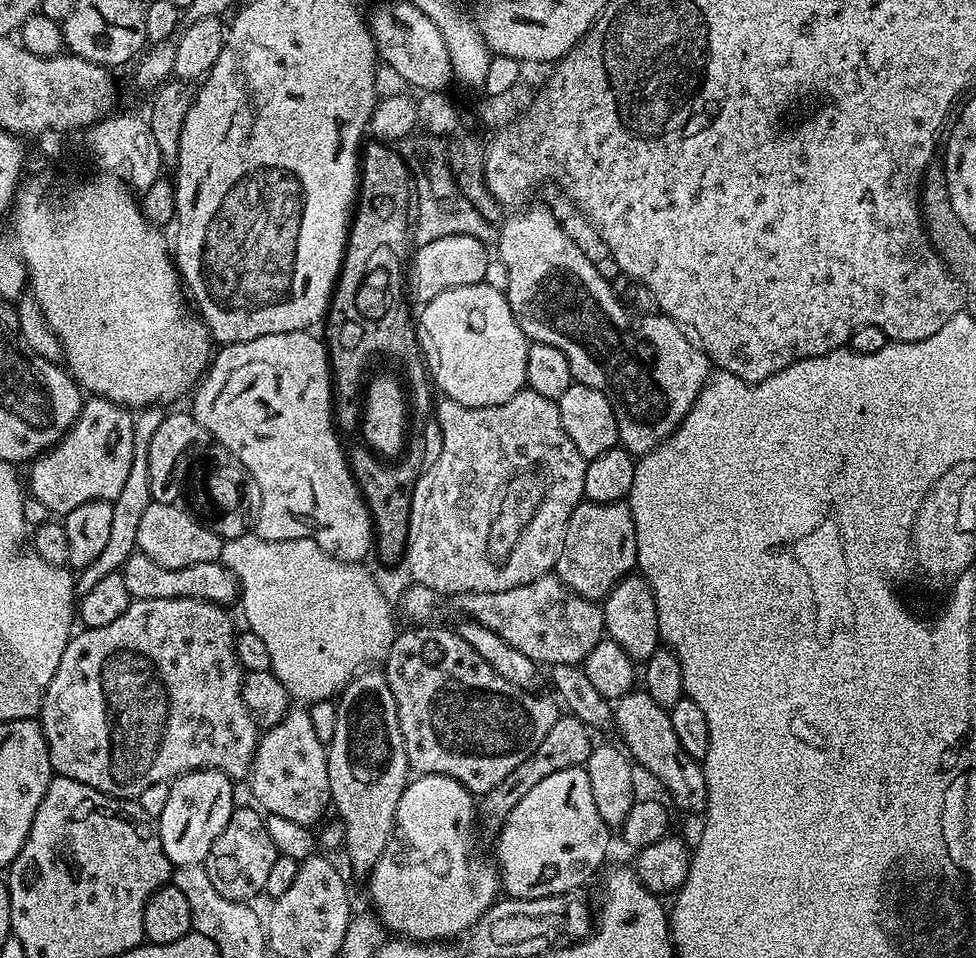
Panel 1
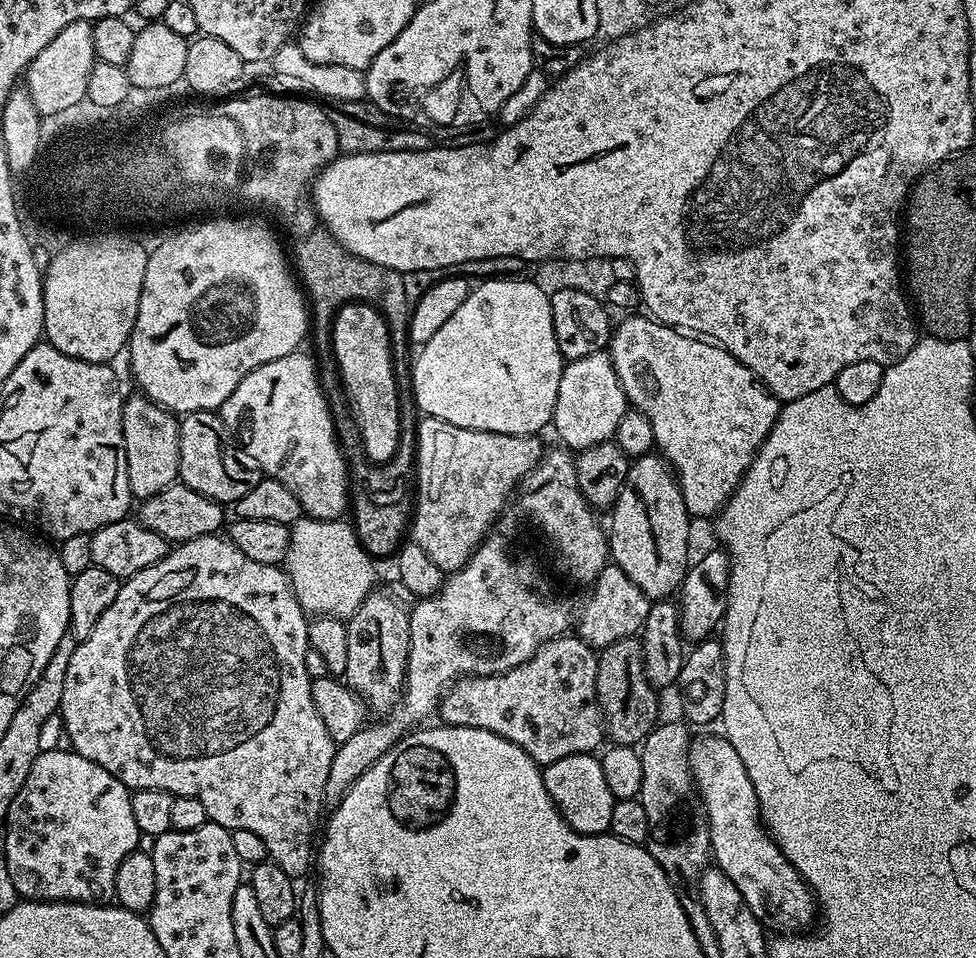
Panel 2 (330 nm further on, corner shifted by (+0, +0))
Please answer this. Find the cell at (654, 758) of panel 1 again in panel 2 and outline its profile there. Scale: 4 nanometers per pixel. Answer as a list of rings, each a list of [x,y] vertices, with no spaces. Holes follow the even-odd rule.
[[[723,735],[704,736],[701,740],[693,739],[689,745],[689,764],[692,770],[692,781],[696,790],[704,799],[704,809],[708,815],[710,826],[710,842],[712,843],[711,859],[715,867],[721,868],[738,886],[738,894],[750,906],[750,910],[760,919],[765,929],[776,931],[776,934],[798,934],[813,927],[812,919],[817,919],[818,905],[808,883],[794,870],[794,866],[780,853],[780,847],[772,839],[767,827],[762,823],[760,803],[754,794],[754,782],[750,782],[750,774],[746,774],[746,766],[742,766],[742,758],[738,758],[738,750],[730,746]]]

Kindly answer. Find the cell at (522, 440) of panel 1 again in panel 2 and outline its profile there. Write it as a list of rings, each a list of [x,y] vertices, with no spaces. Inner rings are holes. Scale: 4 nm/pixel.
[[[433,416],[421,419],[416,433],[414,476],[418,481],[418,491],[414,496],[414,515],[410,520],[411,543],[422,546],[430,562],[434,562],[434,566],[441,568],[445,574],[458,571],[484,541],[489,528],[499,520],[528,471],[545,455],[546,448],[540,445],[540,439],[539,435],[519,436],[470,430]]]

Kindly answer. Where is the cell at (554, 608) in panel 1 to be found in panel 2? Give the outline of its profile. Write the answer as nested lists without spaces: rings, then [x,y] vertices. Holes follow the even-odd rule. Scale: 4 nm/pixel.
[[[611,562],[605,564],[588,594],[588,601],[585,602],[580,616],[578,612],[578,635],[597,650],[627,636],[636,636],[643,629],[646,614],[650,614],[653,605],[653,601],[642,594],[642,590],[638,590],[638,586],[630,582],[630,578],[626,578],[624,571]]]

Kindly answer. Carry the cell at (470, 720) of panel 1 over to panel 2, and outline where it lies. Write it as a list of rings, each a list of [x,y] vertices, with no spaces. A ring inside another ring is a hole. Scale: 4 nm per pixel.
[[[565,634],[545,642],[529,660],[514,666],[514,670],[493,676],[461,676],[440,697],[438,716],[444,724],[490,730],[522,746],[535,764],[547,766],[570,754],[595,753],[595,748],[599,749],[605,743],[604,715],[600,713],[600,703],[596,701],[597,678],[597,649],[591,648],[578,634]]]

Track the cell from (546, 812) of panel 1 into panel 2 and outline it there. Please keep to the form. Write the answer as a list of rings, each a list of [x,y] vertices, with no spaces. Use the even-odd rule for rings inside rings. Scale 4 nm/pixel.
[[[579,752],[566,758],[558,758],[558,762],[543,769],[543,774],[550,798],[556,803],[564,821],[575,832],[602,836],[609,831],[610,814],[614,814],[617,799],[610,794],[610,786],[606,786],[602,766],[595,755]]]

